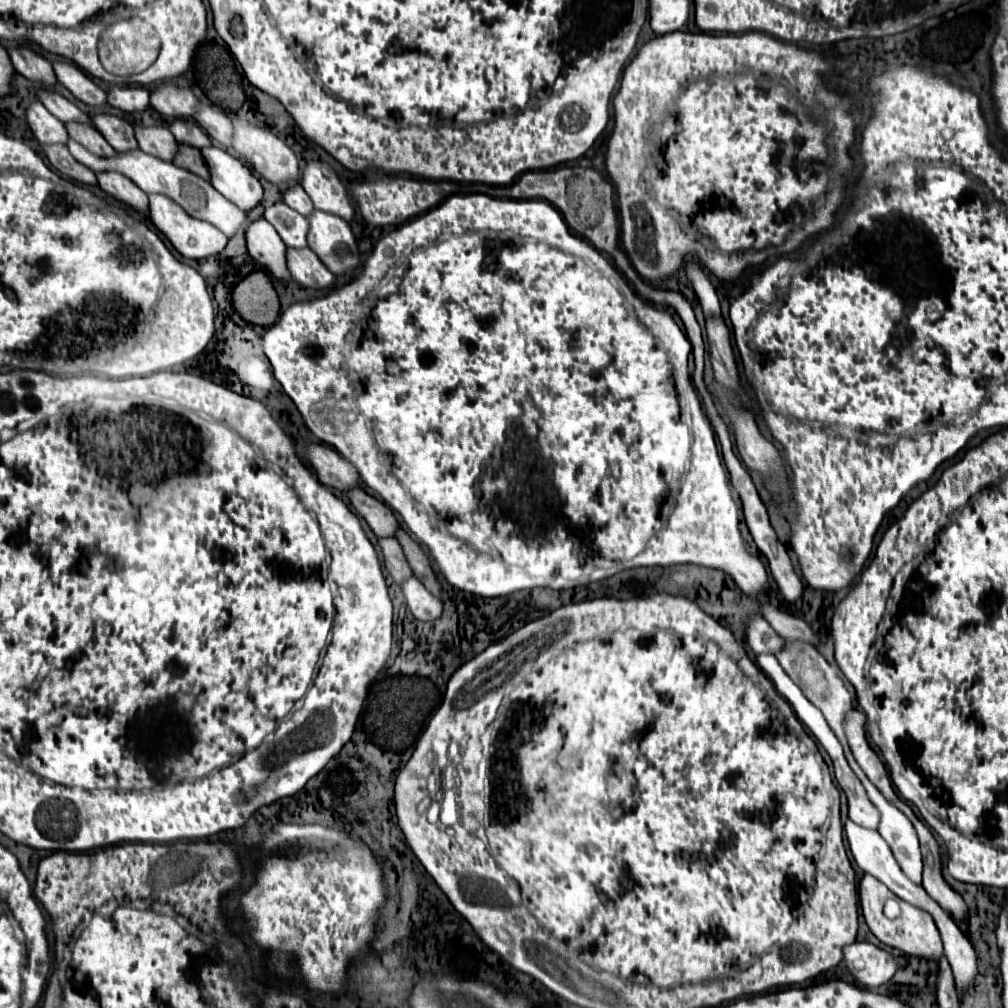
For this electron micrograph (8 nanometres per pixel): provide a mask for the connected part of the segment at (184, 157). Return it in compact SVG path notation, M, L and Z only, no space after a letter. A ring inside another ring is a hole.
M179 144L179 150L177 150L173 162L175 162L177 166L187 168L187 170L191 170L191 172L195 172L195 174L199 174L199 176L203 176L203 178L209 180L209 172L207 172L207 166L205 166L205 162L203 162L203 156L201 156L201 152L195 150L193 146L183 146L183 144Z

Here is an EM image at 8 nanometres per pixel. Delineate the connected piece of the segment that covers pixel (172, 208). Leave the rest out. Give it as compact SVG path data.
M149 194L149 218L169 238L169 242L175 246L175 250L179 254L183 254L185 258L193 258L193 260L207 258L207 256L219 254L227 244L227 238L219 228L215 228L209 222L203 222L199 218L191 218L189 214L181 212L179 206L175 206L175 202L171 202L171 198L163 198L161 194Z

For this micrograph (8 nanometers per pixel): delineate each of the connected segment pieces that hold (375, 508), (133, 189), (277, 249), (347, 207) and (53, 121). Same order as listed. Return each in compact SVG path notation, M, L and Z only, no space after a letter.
M351 488L343 494L351 502L355 512L369 524L369 528L377 536L393 536L395 534L399 524L397 524L393 512L383 502L369 496L363 488Z
M99 172L97 182L107 194L121 200L131 210L147 216L147 194L143 194L143 190L139 190L139 186L135 186L135 182L131 182L125 174Z
M265 218L251 222L245 230L245 238L251 258L255 258L263 270L269 270L275 280L291 280L285 266L285 244Z
M319 160L307 162L301 170L299 184L309 194L317 210L339 214L347 222L353 218L353 204L349 200L347 188L341 184L339 176L329 164L321 164Z
M33 100L31 106L25 110L25 118L29 128L33 130L35 138L43 144L53 142L67 142L67 130L57 116L53 116L39 100Z

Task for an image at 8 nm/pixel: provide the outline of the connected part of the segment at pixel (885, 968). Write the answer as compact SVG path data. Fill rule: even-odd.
M853 942L845 946L843 962L853 978L867 988L877 988L889 982L897 970L895 958L869 942Z

